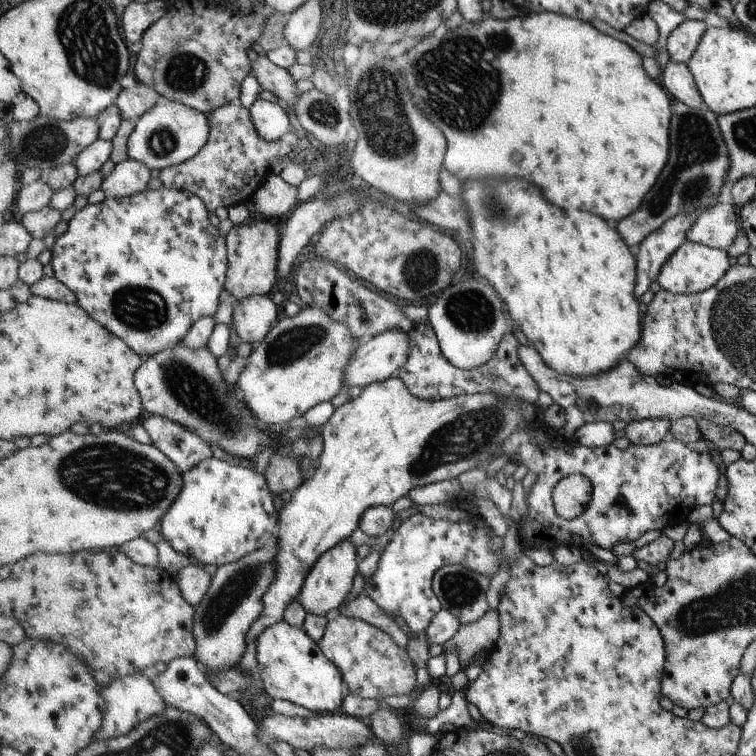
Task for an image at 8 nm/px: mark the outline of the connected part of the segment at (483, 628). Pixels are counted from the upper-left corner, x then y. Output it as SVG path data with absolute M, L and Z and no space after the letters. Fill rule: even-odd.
M488 609L486 614L476 622L458 627L451 638L450 645L460 648L459 662L466 669L478 650L490 651L500 636L501 626L496 609Z

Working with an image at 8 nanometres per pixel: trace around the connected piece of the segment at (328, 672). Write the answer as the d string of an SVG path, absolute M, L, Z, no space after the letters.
M284 619L267 626L257 636L256 649L260 682L274 700L290 700L318 714L340 712L344 700L341 671L303 627L292 626Z

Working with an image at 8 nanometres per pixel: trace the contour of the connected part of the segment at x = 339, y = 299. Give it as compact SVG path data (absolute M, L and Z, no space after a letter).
M317 256L301 263L294 276L298 292L294 299L302 307L308 305L324 309L333 321L348 322L351 333L358 342L369 340L378 333L394 327L402 329L403 332L414 328L414 323L404 318L404 314L400 312L401 307L396 305L395 299L390 302L386 296L364 286L362 280L356 278L354 274L324 257Z

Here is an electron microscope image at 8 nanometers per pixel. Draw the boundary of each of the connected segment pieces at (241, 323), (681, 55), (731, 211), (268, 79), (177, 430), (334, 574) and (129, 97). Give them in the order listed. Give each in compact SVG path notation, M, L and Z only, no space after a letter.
M250 295L241 298L233 305L233 325L237 334L244 340L256 345L267 335L279 308L270 295Z
M686 18L668 35L666 46L669 58L676 62L687 63L693 57L706 31L704 20Z
M716 204L696 214L687 240L715 249L728 249L740 233L735 205Z
M261 57L257 62L253 62L250 73L254 73L262 90L273 92L278 100L282 100L290 110L295 110L297 98L294 94L296 85L293 76L285 69L276 66L268 57Z
M147 415L144 426L153 444L160 447L185 473L214 456L208 441L162 415Z
M349 539L339 542L332 549L327 550L324 556L313 566L312 572L305 578L301 593L298 595L298 601L308 613L329 617L336 613L336 608L340 608L340 604L350 594L352 580L354 580L354 576L358 571L356 548L350 544Z
M138 81L135 87L121 92L117 103L125 120L133 120L137 123L160 102L160 95L156 87Z

